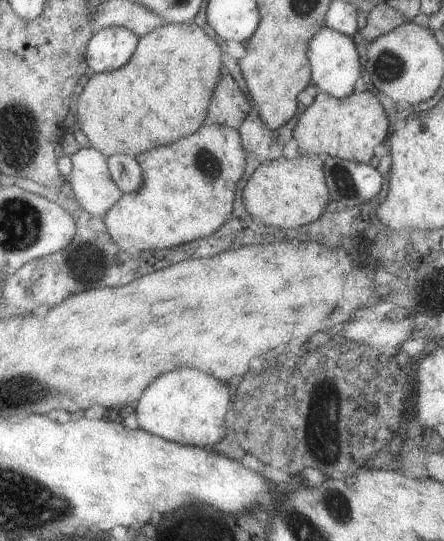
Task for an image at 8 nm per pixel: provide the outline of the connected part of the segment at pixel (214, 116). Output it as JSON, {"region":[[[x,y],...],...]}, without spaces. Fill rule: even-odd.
{"region":[[[226,73],[221,78],[211,102],[206,125],[228,125],[239,129],[254,112],[254,106],[238,86],[236,79]]]}

